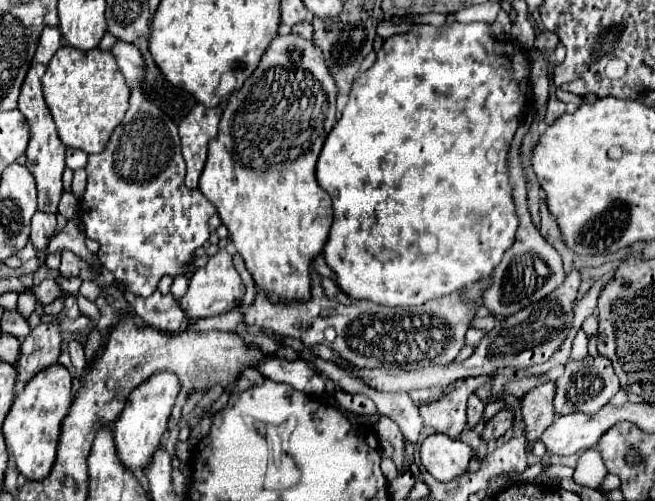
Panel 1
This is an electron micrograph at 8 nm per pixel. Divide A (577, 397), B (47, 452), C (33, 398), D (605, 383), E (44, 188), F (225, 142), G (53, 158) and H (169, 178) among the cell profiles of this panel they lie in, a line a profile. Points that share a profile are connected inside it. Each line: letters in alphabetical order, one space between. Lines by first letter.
A D
B C
E G
F
H

